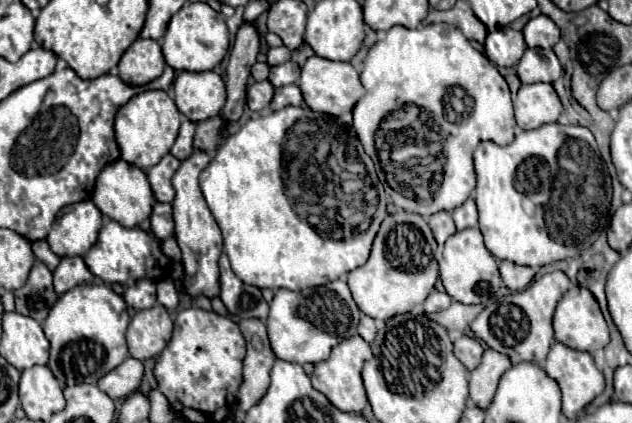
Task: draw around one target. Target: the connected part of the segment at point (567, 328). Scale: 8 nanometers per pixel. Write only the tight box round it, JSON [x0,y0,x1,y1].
[553,286,609,354]

